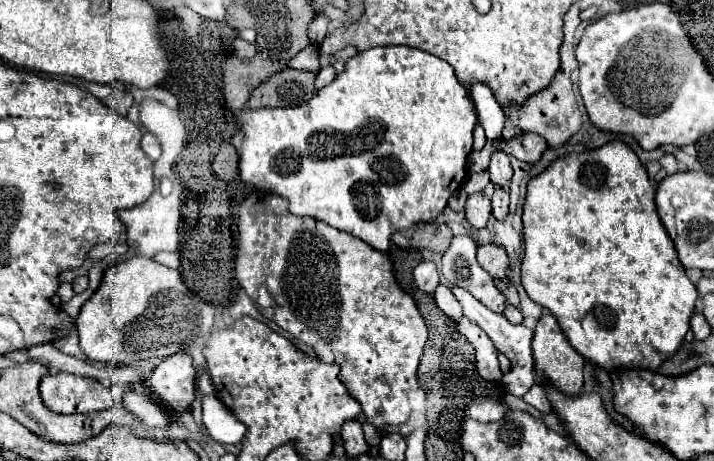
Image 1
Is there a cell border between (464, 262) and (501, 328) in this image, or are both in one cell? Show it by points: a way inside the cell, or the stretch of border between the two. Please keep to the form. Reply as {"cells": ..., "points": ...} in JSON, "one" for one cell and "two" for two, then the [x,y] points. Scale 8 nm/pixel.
{"cells":"two","points":[[455,286],[468,290],[468,293],[471,293],[483,306],[492,310],[492,313],[504,315]]}

